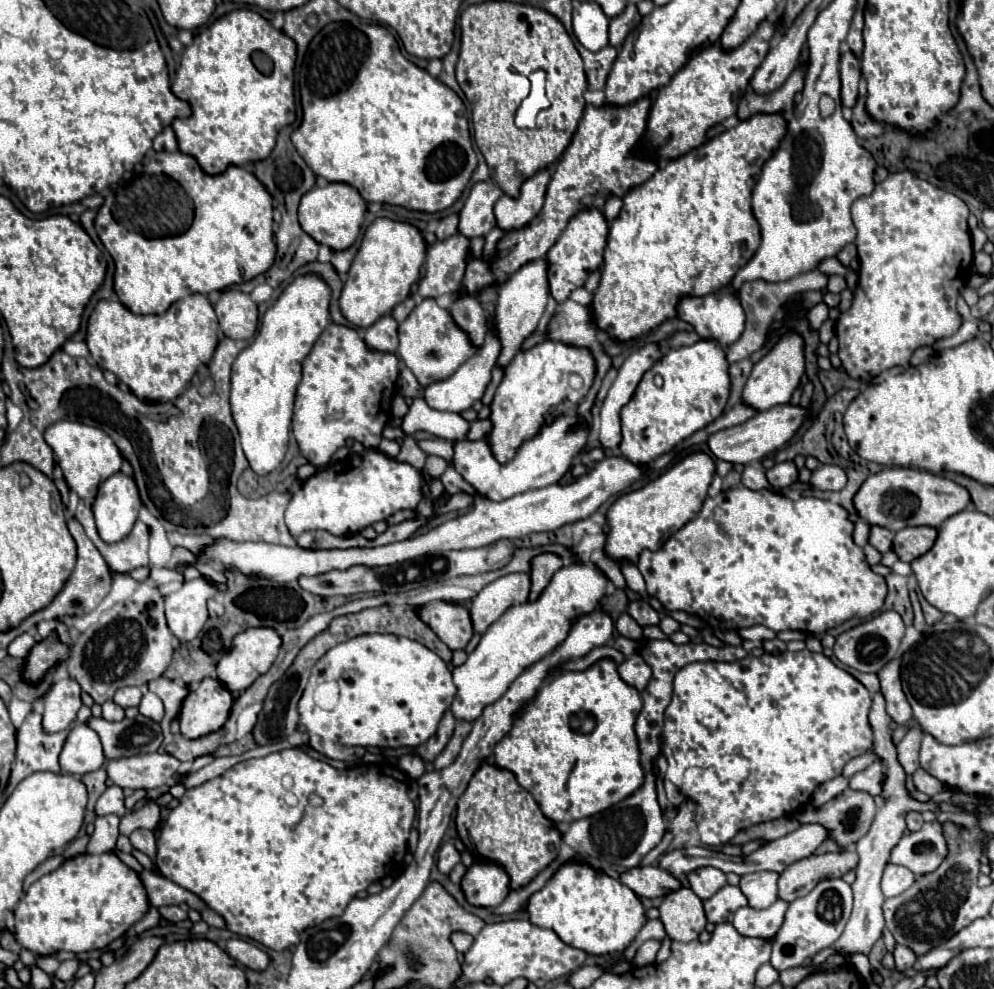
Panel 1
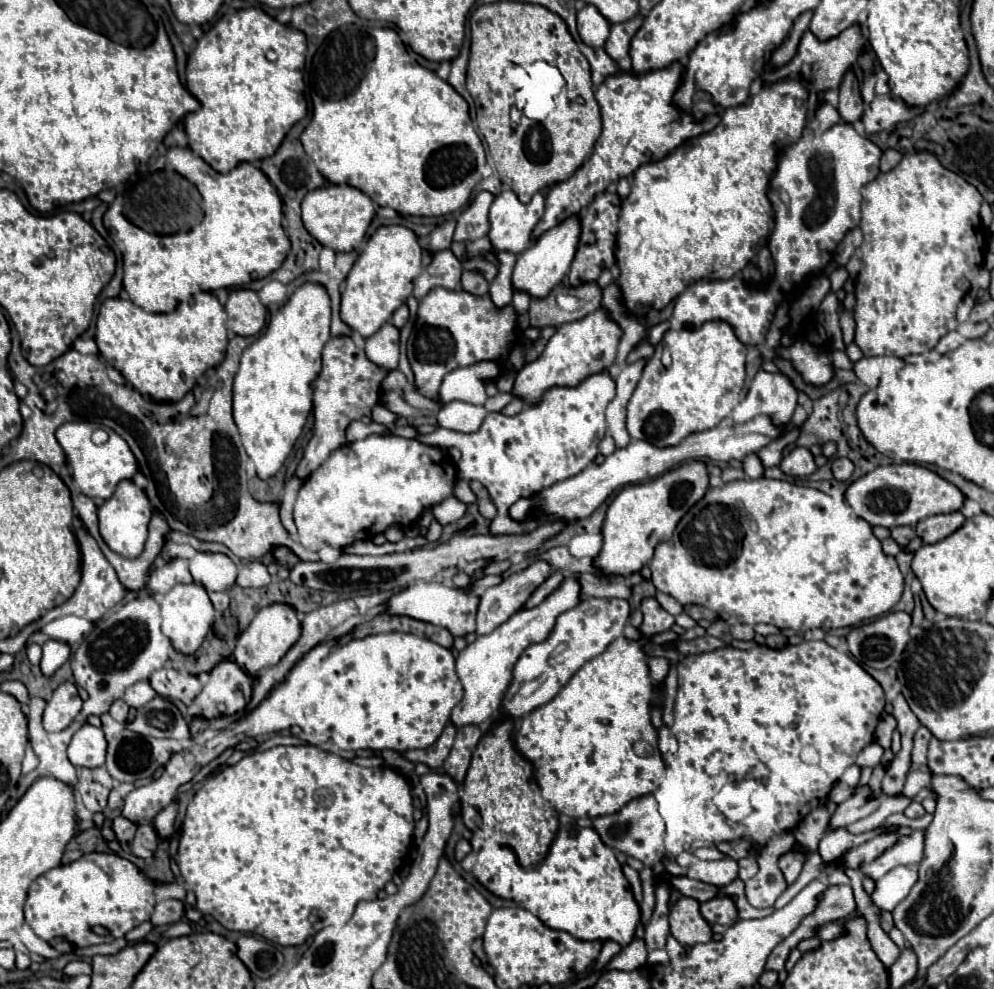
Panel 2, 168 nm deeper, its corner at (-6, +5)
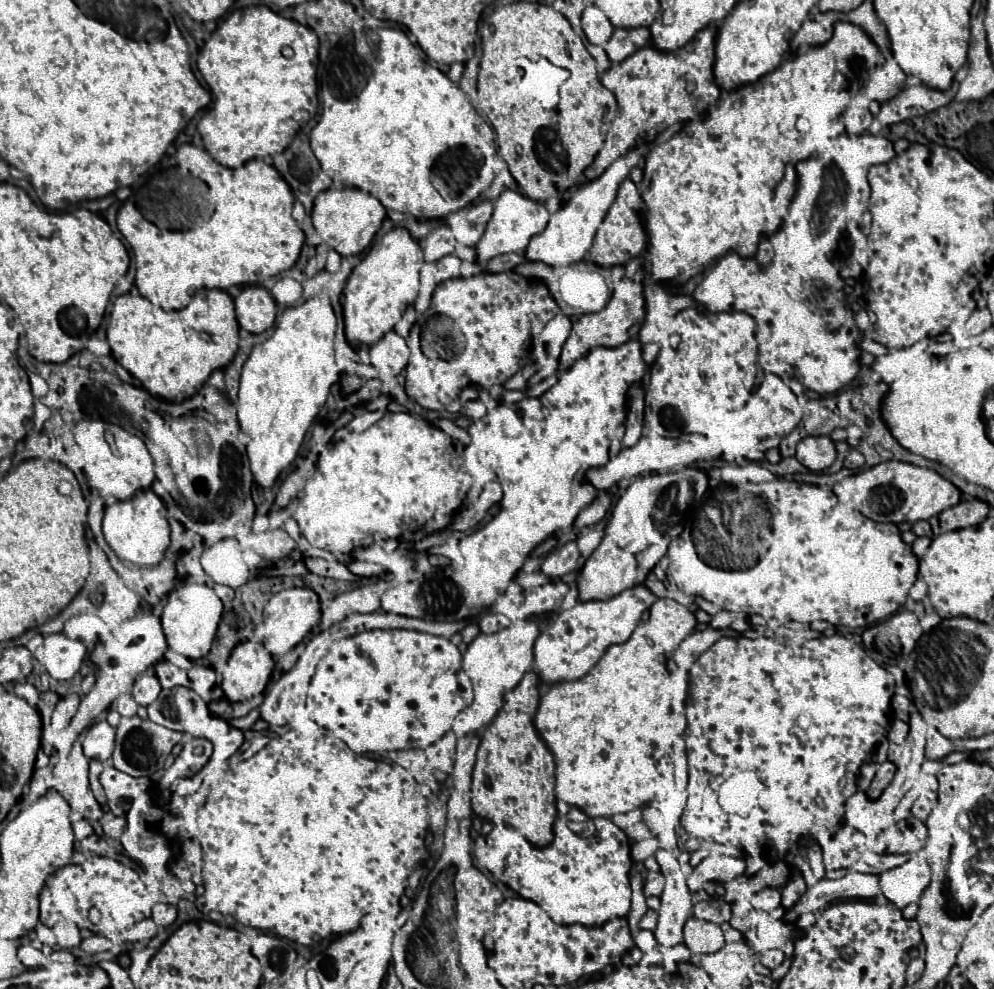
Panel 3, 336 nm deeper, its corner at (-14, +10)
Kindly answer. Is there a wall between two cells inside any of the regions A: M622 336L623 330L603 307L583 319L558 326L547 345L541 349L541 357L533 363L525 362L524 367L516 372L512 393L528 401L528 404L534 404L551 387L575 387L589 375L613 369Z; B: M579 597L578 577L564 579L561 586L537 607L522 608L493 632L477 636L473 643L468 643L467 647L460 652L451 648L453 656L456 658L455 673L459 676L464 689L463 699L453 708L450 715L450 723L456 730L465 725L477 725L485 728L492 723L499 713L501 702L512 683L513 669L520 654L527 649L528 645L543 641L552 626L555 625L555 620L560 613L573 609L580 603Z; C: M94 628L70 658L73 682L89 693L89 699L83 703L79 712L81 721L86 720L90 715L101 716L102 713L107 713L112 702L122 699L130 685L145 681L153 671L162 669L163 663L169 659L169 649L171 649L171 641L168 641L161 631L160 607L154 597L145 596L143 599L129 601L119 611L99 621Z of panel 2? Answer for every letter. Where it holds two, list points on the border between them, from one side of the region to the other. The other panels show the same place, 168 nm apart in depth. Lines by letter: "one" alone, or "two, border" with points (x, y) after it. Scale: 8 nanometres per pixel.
A: one
B: one
C: one

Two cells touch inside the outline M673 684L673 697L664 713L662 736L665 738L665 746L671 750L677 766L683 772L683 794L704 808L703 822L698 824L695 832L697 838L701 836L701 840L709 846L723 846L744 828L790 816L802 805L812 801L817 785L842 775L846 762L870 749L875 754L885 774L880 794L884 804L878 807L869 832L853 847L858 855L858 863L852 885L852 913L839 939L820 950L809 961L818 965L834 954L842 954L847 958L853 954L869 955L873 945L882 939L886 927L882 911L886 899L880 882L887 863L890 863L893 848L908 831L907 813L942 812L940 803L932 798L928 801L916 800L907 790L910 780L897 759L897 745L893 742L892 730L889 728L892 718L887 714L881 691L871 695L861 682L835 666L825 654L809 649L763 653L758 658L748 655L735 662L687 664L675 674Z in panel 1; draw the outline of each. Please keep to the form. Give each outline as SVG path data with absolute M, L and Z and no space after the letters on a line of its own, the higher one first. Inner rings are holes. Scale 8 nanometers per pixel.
M809 649L798 652L786 650L775 654L763 653L758 658L748 655L735 662L695 662L683 666L675 674L673 684L673 697L664 713L662 736L665 738L665 746L671 750L677 766L683 772L683 794L704 808L703 822L698 824L695 832L697 838L701 836L701 840L709 846L723 846L730 843L738 831L744 828L790 816L802 805L805 806L812 801L813 791L817 785L842 775L846 762L865 754L873 746L873 731L868 722L872 695L861 682L858 682L842 668L835 666L833 661L823 653L811 652Z
M877 691L872 695L868 722L874 736L871 752L875 754L875 757L882 764L885 774L885 778L882 781L883 791L880 794L884 804L878 807L869 832L865 834L865 837L861 837L861 841L854 844L853 847L858 855L858 863L855 869L856 879L852 885L854 903L849 921L847 921L841 936L839 936L835 943L828 946L828 948L824 948L824 950L820 950L809 960L813 965L818 965L834 954L842 954L842 956L850 958L853 954L869 955L871 953L873 945L879 939L882 939L882 934L886 927L882 911L886 899L885 895L882 894L880 882L887 863L890 863L893 848L897 846L904 833L908 831L906 823L907 813L912 811L920 813L931 811L934 814L938 814L942 812L940 803L935 802L932 798L928 801L916 800L916 798L911 796L910 791L907 790L910 780L897 759L897 745L893 742L892 730L889 728L891 721L892 718L889 717L886 711L885 698L881 691Z

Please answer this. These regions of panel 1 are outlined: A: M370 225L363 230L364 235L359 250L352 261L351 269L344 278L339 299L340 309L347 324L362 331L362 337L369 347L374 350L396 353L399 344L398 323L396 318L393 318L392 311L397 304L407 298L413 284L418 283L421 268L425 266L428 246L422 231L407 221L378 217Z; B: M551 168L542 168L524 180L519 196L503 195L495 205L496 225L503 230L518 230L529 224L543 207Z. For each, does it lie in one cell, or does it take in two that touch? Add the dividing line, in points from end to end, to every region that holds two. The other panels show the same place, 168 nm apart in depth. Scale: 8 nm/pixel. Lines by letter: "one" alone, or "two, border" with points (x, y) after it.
A: two, border (391, 313), (381, 315), (362, 331)
B: one

